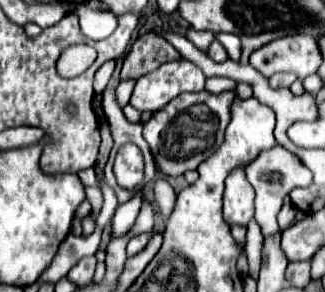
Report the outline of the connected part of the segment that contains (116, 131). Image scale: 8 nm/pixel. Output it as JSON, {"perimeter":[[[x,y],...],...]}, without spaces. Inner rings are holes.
{"perimeter":[[[104,89],[102,93],[102,107],[104,107],[104,115],[110,123],[110,131],[112,131],[112,137],[114,137],[114,147],[112,147],[112,153],[110,153],[110,159],[106,163],[106,181],[116,189],[116,195],[118,195],[118,201],[124,203],[128,199],[132,199],[138,191],[144,189],[144,185],[156,175],[156,165],[152,163],[152,153],[148,149],[148,143],[144,141],[142,137],[142,125],[138,123],[128,123],[128,119],[124,117],[118,101],[116,101],[116,91],[114,89]],[[124,143],[134,143],[140,147],[142,155],[144,155],[144,179],[134,187],[134,189],[120,189],[120,185],[116,185],[116,177],[114,177],[114,171],[112,171],[112,163],[114,163],[114,155],[116,151],[124,145]]]}

